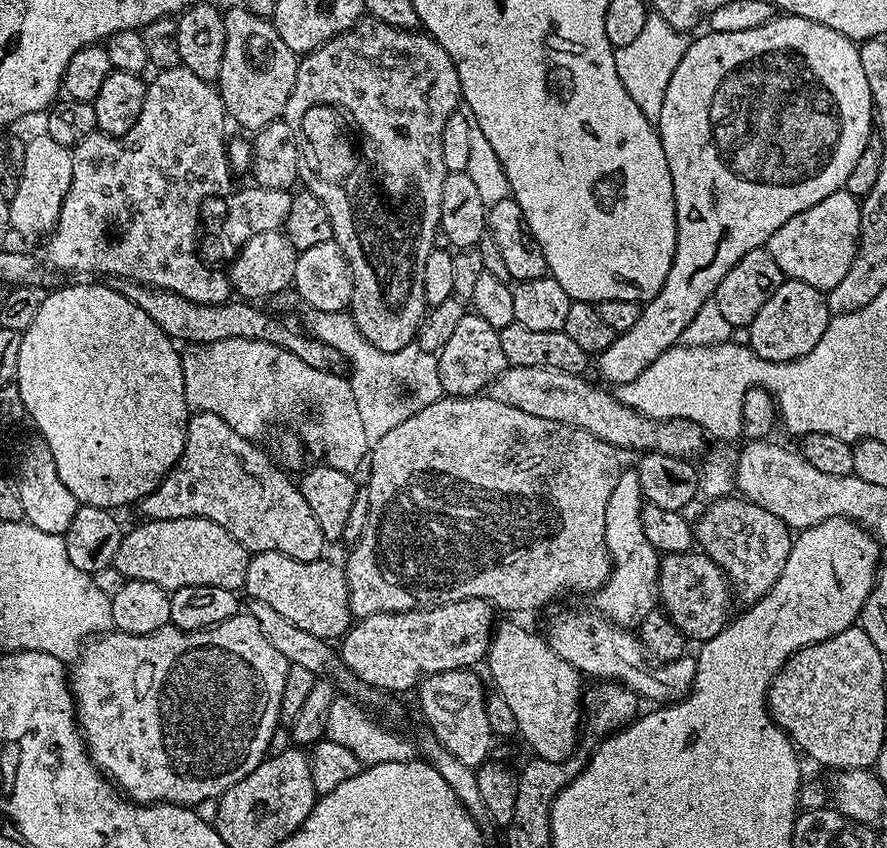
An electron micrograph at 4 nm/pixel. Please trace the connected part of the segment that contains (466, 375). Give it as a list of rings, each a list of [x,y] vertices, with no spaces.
[[[466,314],[446,346],[438,353],[440,381],[449,396],[474,396],[483,393],[509,367],[506,354],[502,354],[500,333],[486,318]]]

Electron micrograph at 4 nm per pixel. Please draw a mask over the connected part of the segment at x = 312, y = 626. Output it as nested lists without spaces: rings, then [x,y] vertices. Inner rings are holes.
[[[257,552],[248,561],[243,591],[266,606],[274,606],[282,618],[294,622],[298,630],[314,634],[329,642],[339,641],[354,623],[348,579],[339,563],[331,564],[328,558],[302,562],[277,552]]]

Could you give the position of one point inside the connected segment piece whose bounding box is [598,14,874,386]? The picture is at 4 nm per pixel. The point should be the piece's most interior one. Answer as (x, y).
(758, 125)

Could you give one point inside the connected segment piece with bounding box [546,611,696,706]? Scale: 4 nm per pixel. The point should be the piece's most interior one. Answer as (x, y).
(596, 646)

